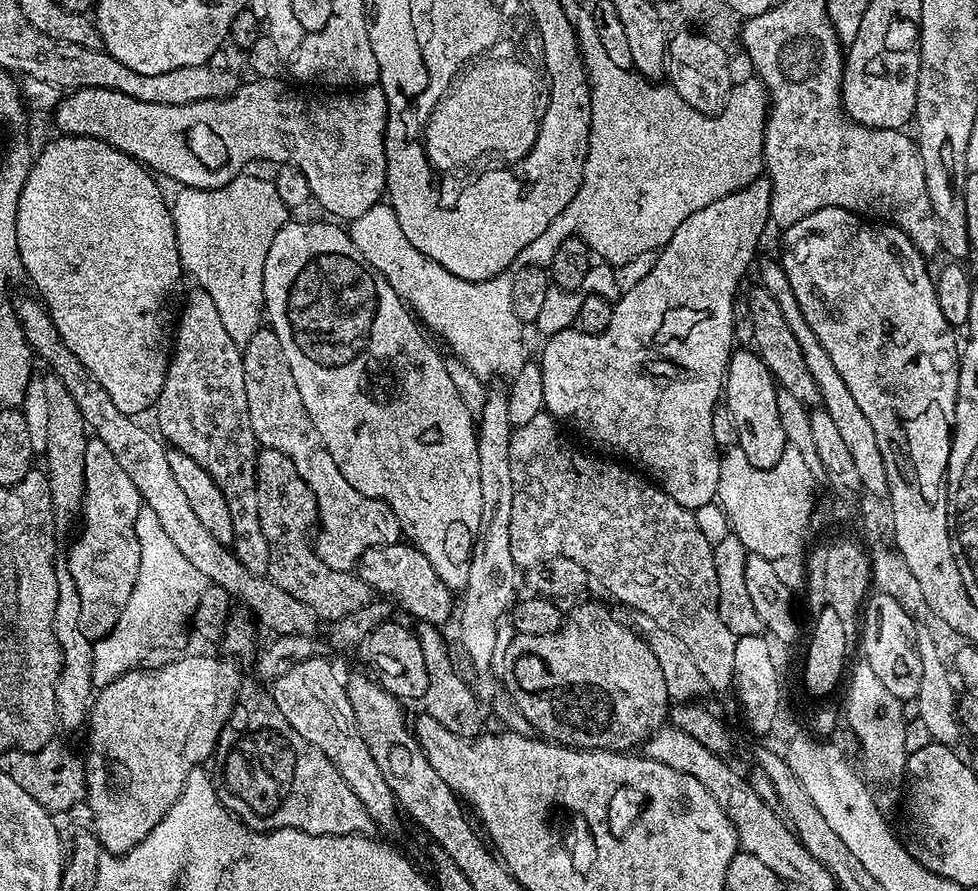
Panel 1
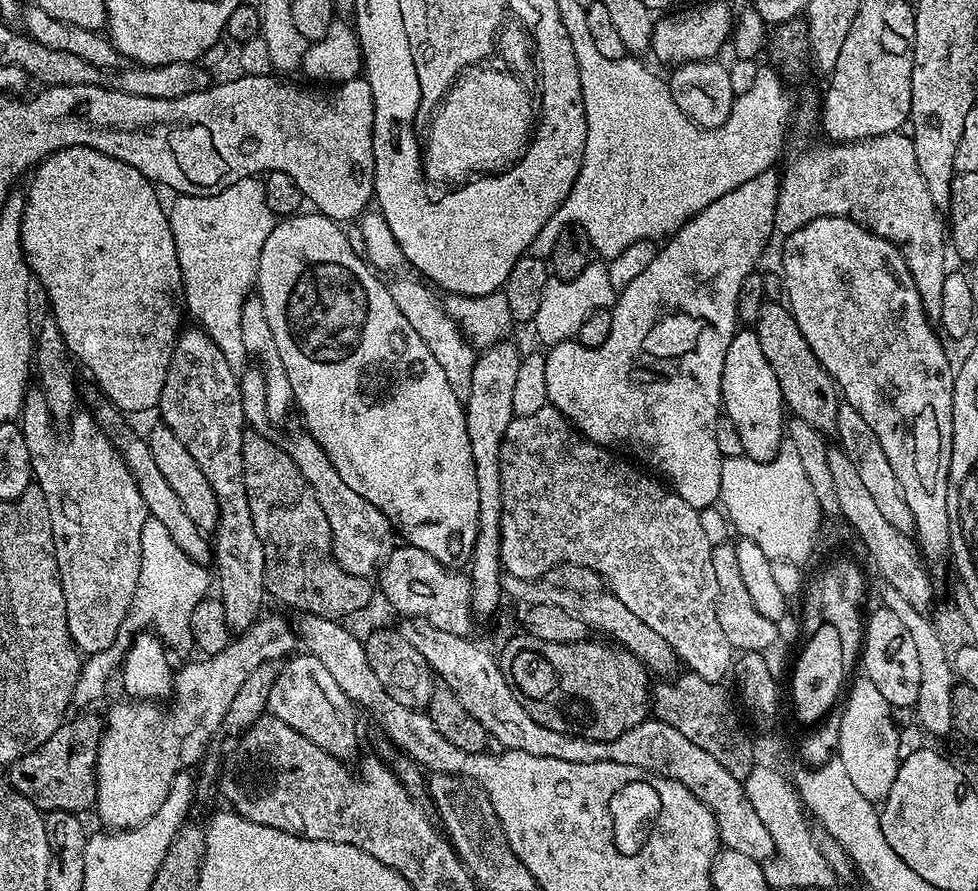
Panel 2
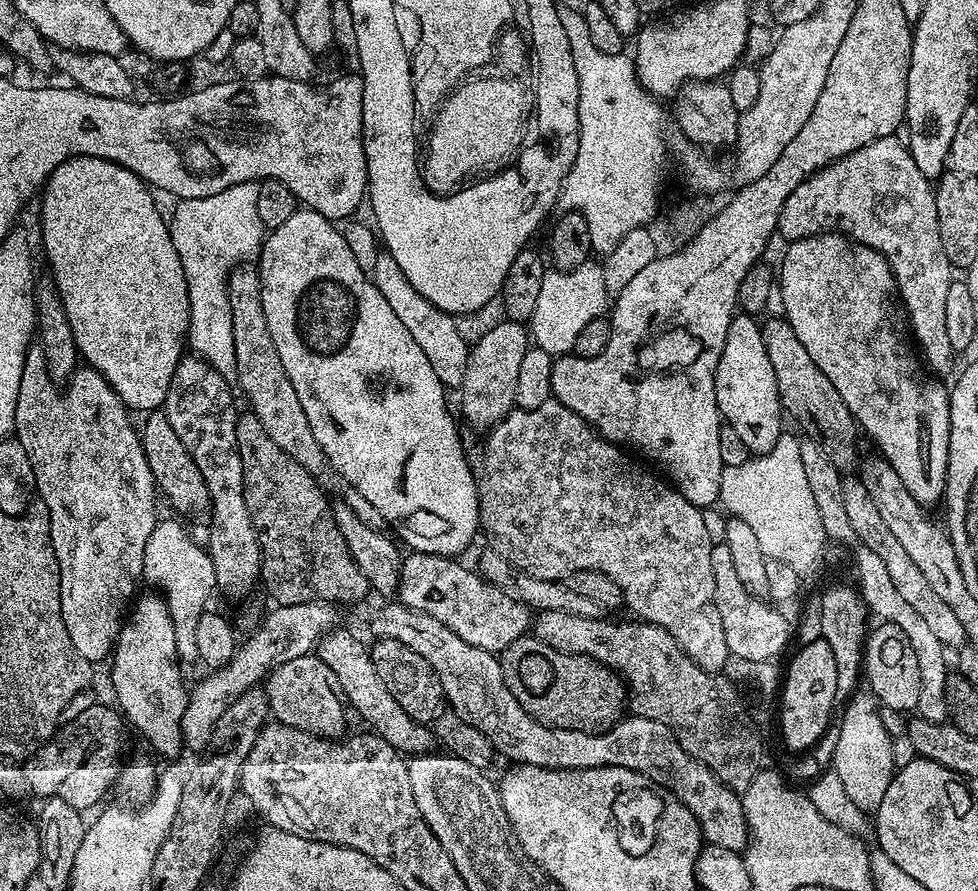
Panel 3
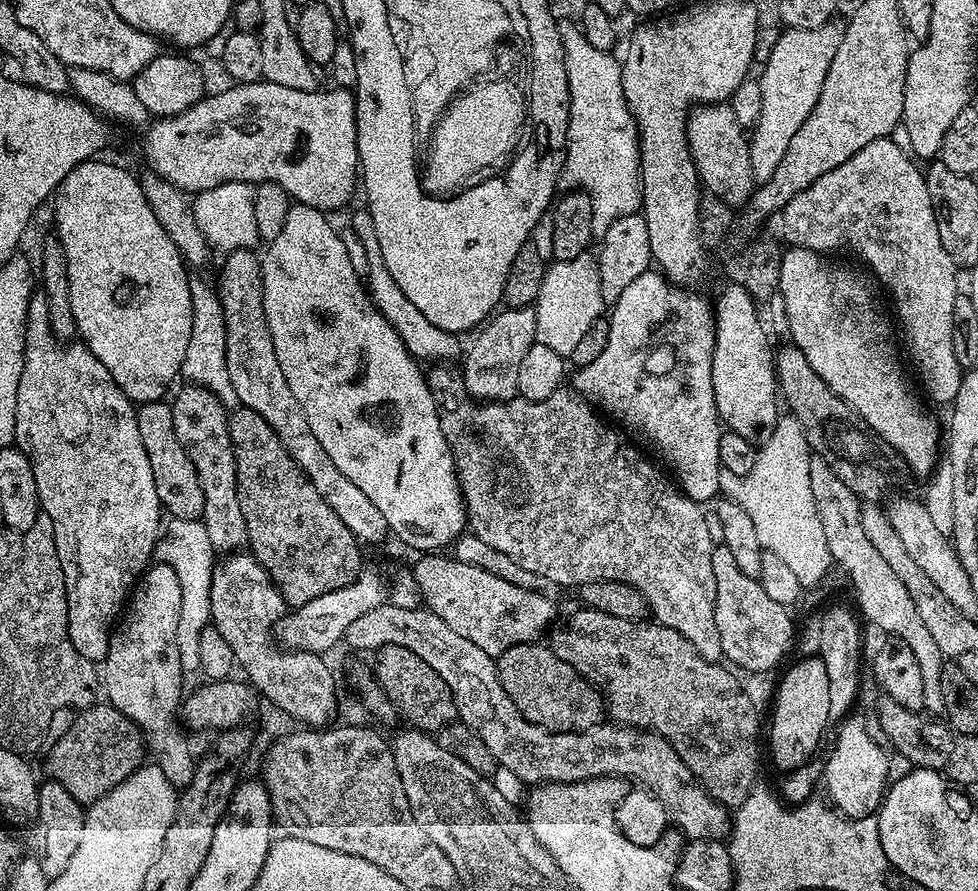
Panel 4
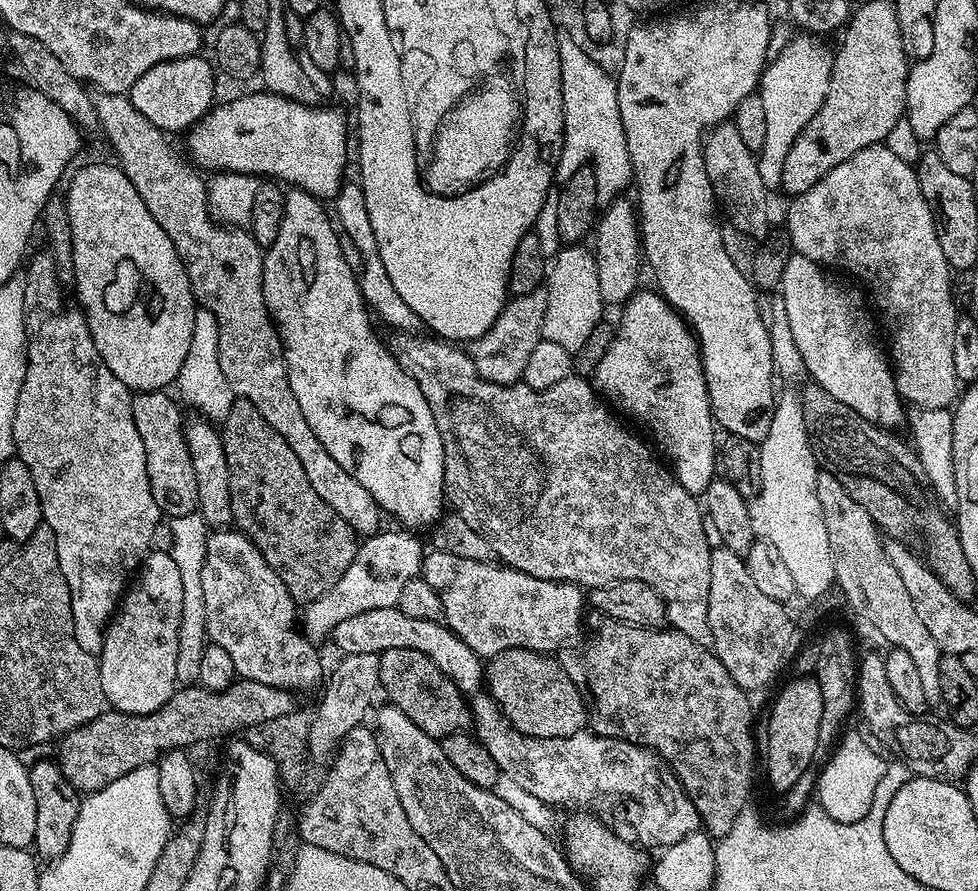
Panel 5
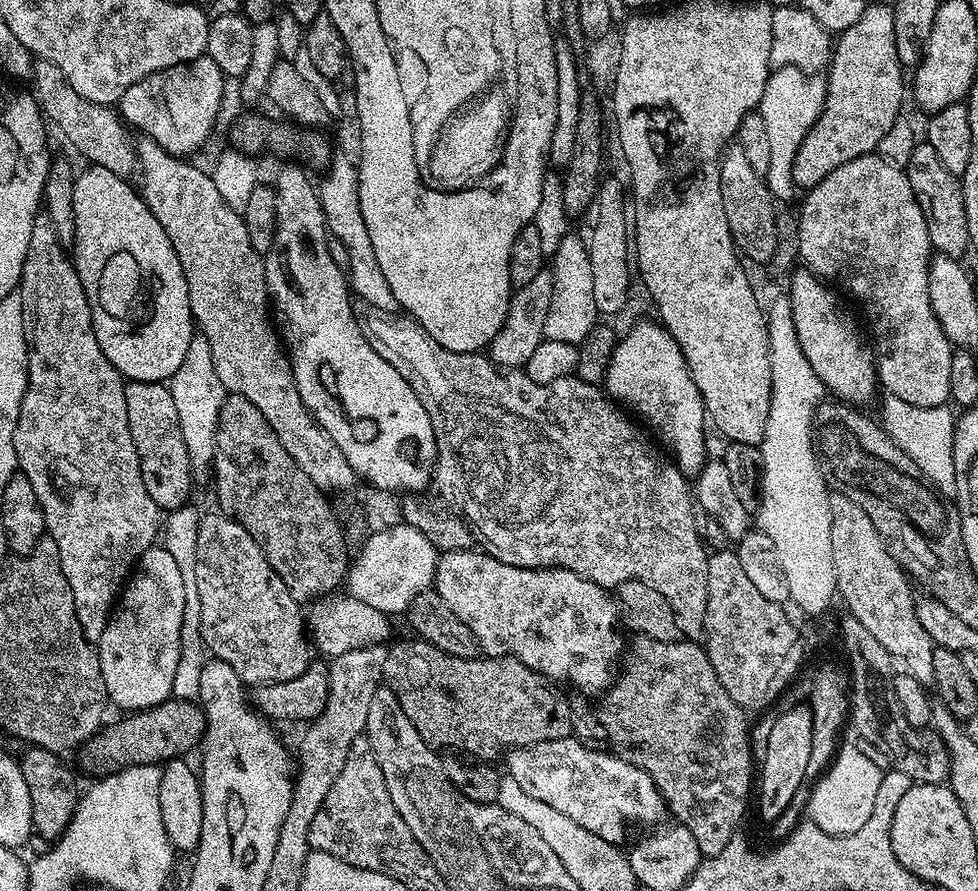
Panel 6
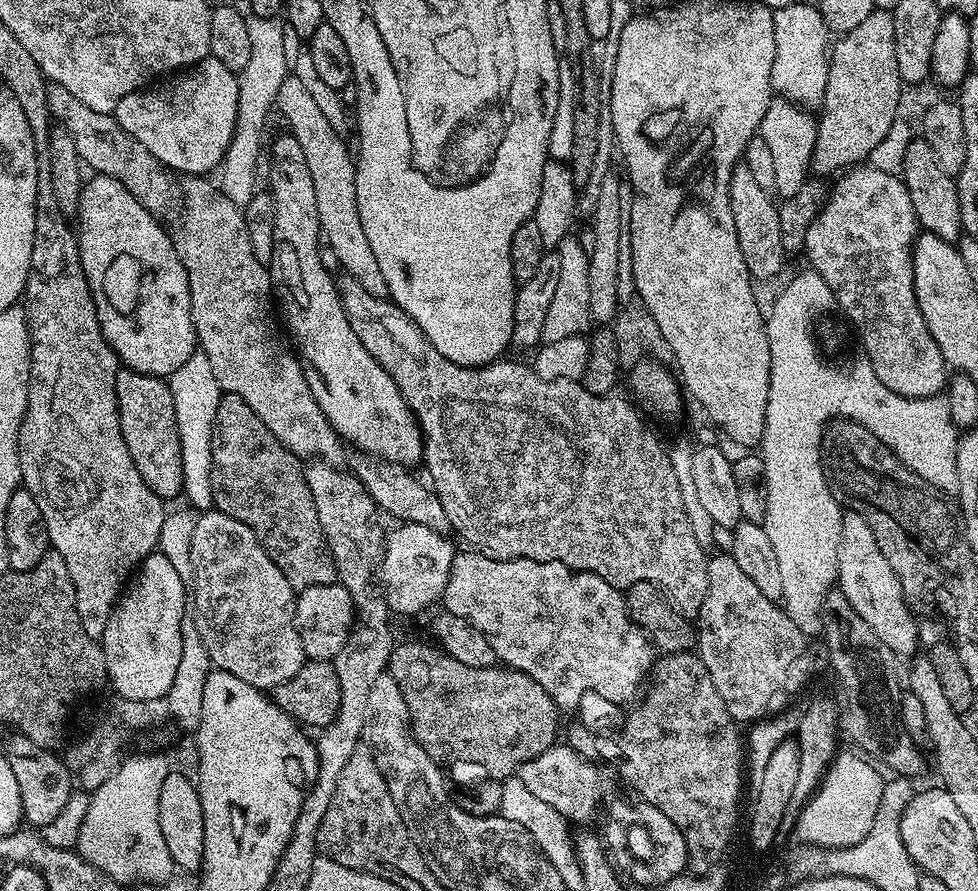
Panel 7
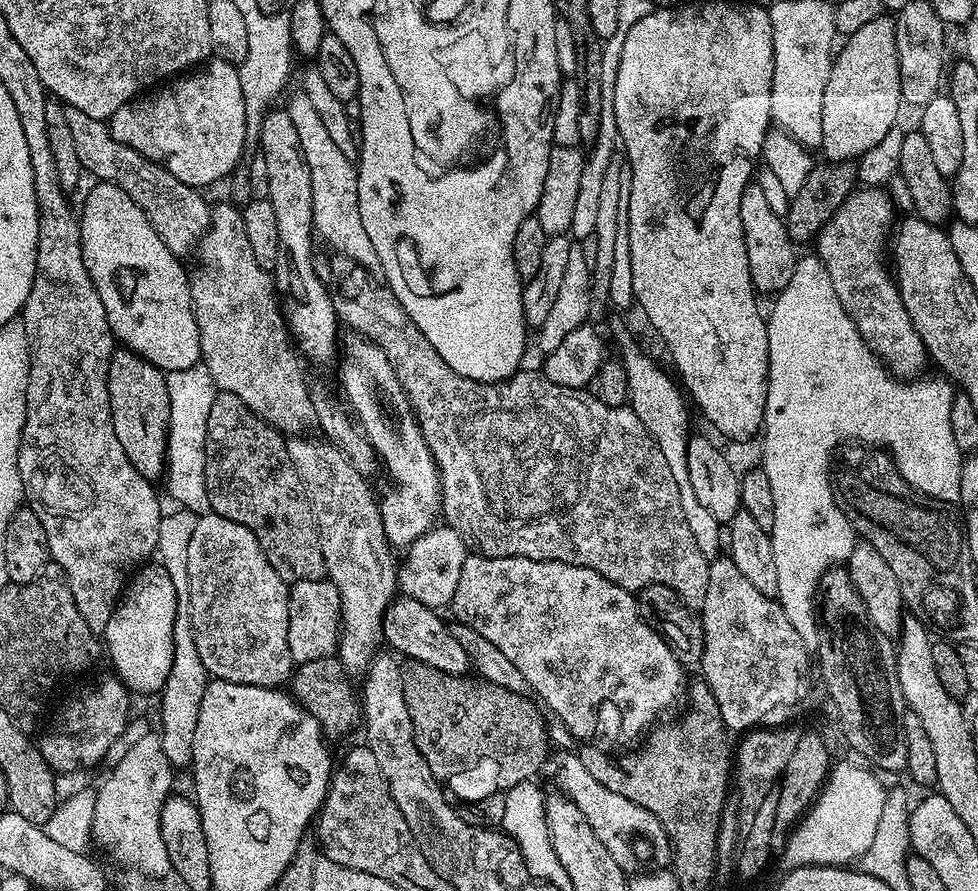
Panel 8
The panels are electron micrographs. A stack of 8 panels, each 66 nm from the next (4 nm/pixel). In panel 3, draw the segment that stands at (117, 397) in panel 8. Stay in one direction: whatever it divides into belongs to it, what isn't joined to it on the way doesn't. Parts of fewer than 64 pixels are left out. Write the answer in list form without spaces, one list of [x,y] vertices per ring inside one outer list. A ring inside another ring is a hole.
[[[163,411],[147,413],[143,420],[144,428],[139,429],[140,445],[156,480],[159,495],[168,496],[168,504],[174,511],[181,512],[192,520],[207,521],[212,511],[212,503],[210,490],[206,490],[206,478],[202,478],[202,470],[194,466],[194,458],[190,458],[186,446],[182,446],[178,434],[174,434],[174,426],[170,426]]]

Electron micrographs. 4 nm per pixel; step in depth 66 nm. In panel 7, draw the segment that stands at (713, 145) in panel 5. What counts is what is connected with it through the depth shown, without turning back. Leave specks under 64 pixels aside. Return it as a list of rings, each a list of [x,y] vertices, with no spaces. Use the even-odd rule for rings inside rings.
[[[743,162],[737,164],[730,178],[730,211],[734,214],[734,230],[738,230],[738,246],[753,281],[774,279],[783,270],[786,259],[782,230],[778,226],[778,204],[769,192],[758,186]]]

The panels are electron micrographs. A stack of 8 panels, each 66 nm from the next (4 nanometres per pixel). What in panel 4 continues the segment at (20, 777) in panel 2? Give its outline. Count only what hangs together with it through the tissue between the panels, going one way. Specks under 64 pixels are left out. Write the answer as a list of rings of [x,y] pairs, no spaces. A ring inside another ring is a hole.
[[[97,702],[90,708],[77,711],[72,717],[70,730],[66,730],[62,738],[51,741],[50,747],[48,761],[44,764],[47,779],[57,780],[85,806],[101,800],[146,760],[146,745],[140,727],[126,718],[122,710],[107,702]]]

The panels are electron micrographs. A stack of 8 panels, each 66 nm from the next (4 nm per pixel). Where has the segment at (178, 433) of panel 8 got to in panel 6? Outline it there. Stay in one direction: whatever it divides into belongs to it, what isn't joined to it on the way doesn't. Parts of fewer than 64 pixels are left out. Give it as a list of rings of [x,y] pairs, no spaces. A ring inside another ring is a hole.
[[[201,334],[193,335],[190,350],[186,350],[186,358],[182,366],[173,374],[168,384],[170,394],[174,398],[174,406],[178,409],[178,422],[182,430],[182,438],[186,442],[186,450],[190,454],[193,473],[208,472],[214,458],[214,442],[218,414],[222,410],[226,393],[222,386],[222,378],[218,378],[218,370],[214,370],[214,357],[210,355],[210,342]]]

